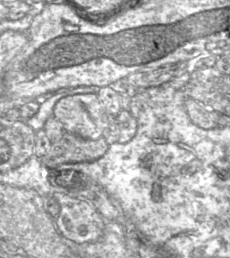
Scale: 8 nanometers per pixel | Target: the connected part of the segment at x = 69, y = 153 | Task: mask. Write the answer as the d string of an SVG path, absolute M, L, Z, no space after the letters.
M65 131L40 160L49 169L54 169L63 163L95 161L101 158L108 148L109 144L102 137L92 140Z

